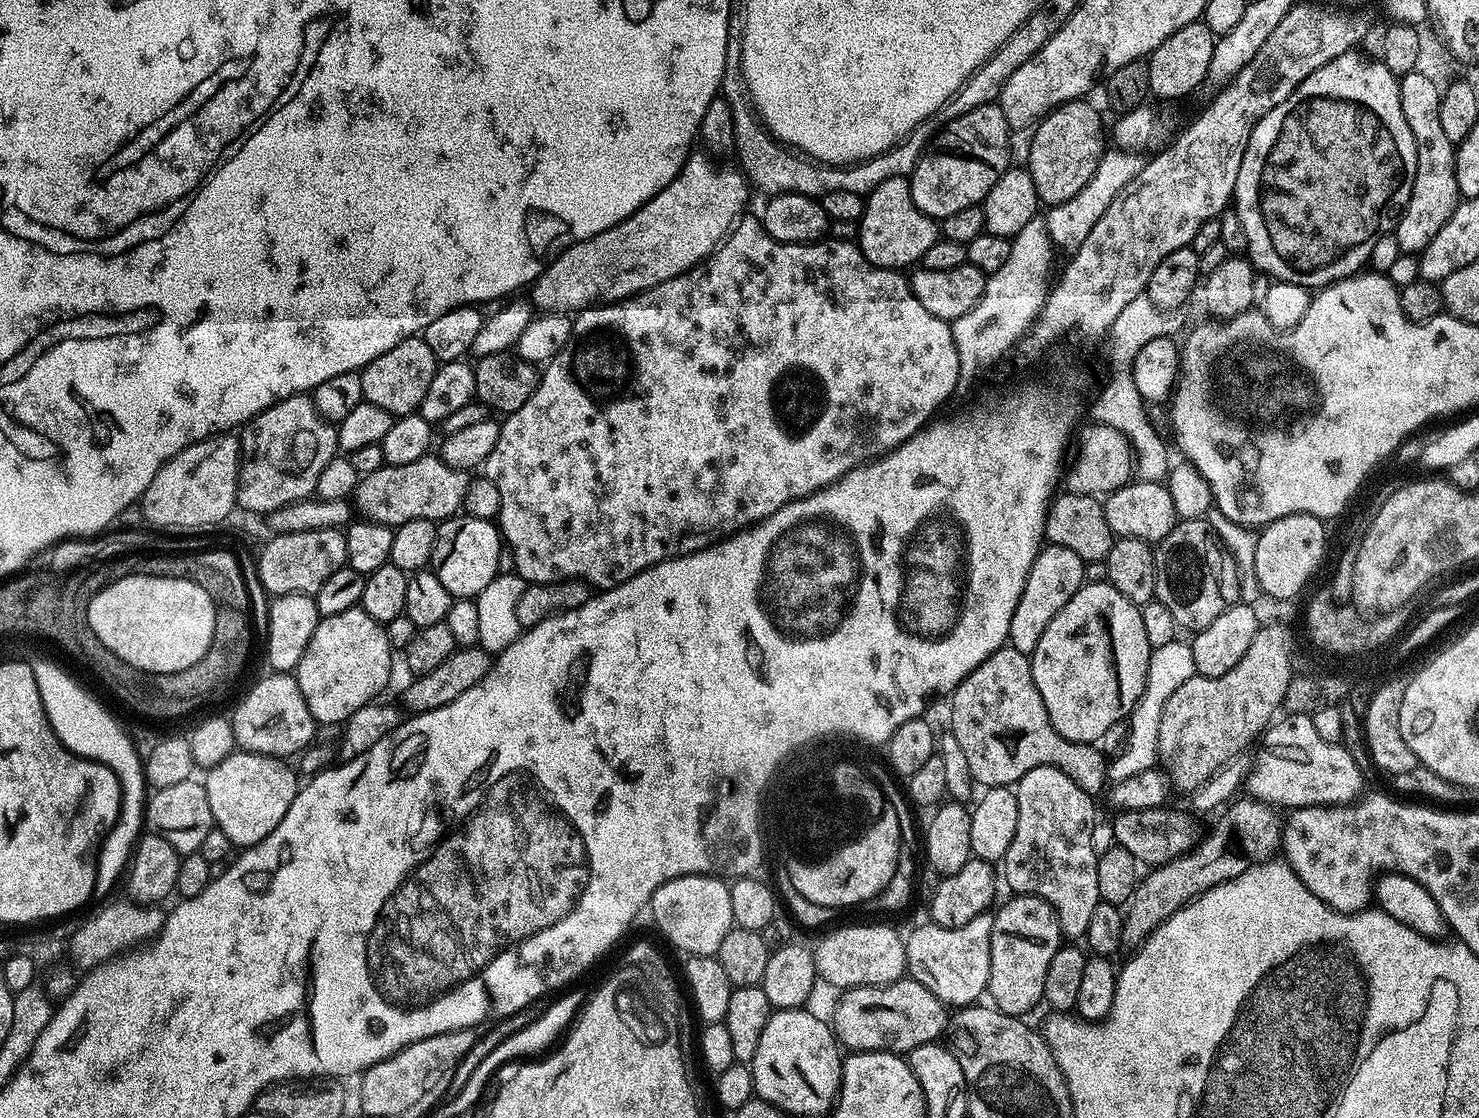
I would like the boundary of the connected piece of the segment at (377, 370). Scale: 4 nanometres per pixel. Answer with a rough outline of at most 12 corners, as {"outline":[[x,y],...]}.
{"outline":[[420,336],[360,369],[367,403],[419,413],[437,367]]}

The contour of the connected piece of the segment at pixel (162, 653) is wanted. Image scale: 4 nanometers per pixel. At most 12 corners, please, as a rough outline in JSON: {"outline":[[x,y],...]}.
{"outline":[[115,579],[88,624],[146,672],[206,654],[216,608],[203,584]]}

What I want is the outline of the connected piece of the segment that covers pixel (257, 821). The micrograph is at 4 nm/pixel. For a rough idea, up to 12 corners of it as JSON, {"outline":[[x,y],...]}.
{"outline":[[231,752],[203,777],[215,827],[261,844],[298,791],[283,759]]}

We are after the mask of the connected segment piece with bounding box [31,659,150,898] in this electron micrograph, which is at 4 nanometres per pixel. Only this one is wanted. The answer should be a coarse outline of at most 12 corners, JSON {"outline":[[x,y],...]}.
{"outline":[[33,659],[69,752],[120,783],[96,860],[96,898],[121,883],[146,828],[144,760],[119,722],[58,665]]}

